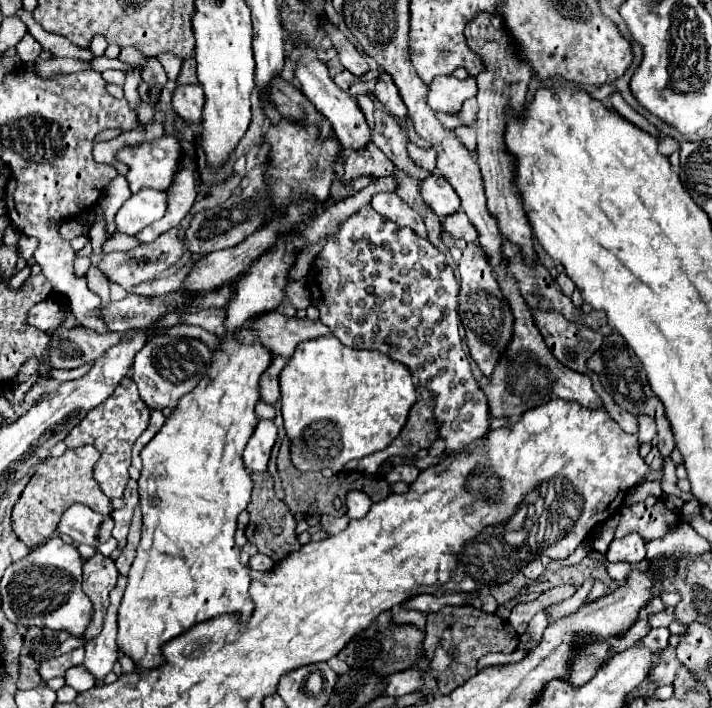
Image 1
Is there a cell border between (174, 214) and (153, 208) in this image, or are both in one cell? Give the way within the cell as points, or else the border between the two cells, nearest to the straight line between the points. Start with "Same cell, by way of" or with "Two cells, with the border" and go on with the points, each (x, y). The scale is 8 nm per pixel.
Two cells, with the border (136, 236), (142, 229), (149, 227), (152, 223), (164, 217), (168, 202), (167, 191)

